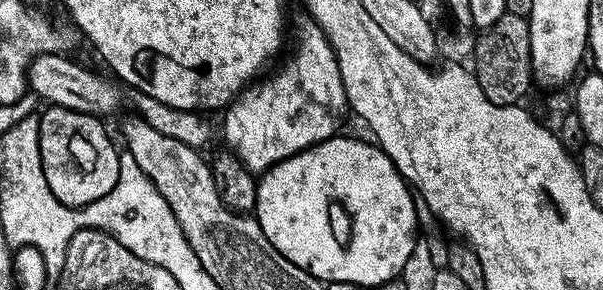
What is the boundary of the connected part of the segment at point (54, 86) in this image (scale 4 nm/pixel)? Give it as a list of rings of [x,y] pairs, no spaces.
[[[42,51],[40,56],[34,56],[27,69],[27,88],[30,93],[34,92],[41,100],[46,100],[46,105],[55,108],[70,108],[76,112],[86,112],[98,118],[106,118],[112,112],[117,112],[121,108],[121,92],[116,88],[108,75],[100,76],[97,72],[92,72],[89,68],[84,68],[81,64],[76,64],[73,60],[68,60],[61,52]]]

